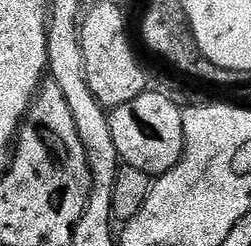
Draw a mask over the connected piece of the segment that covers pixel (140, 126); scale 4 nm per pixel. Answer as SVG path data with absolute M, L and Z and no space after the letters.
M146 90L139 98L112 109L109 112L111 138L115 138L115 150L119 150L122 161L128 167L143 170L150 178L156 178L171 171L181 161L181 155L185 153L182 111L182 105L177 105L171 97L164 96L161 92L152 92L152 90Z

